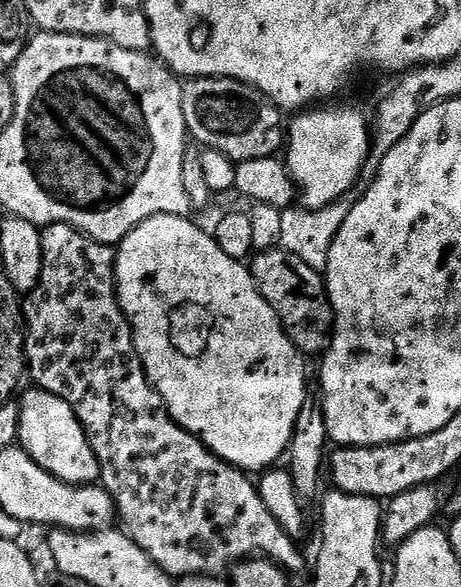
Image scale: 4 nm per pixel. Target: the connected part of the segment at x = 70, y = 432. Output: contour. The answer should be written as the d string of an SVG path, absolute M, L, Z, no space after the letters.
M40 389L26 390L20 396L19 445L59 481L70 485L93 485L101 478L101 466L89 444L85 426L78 421L71 405Z

